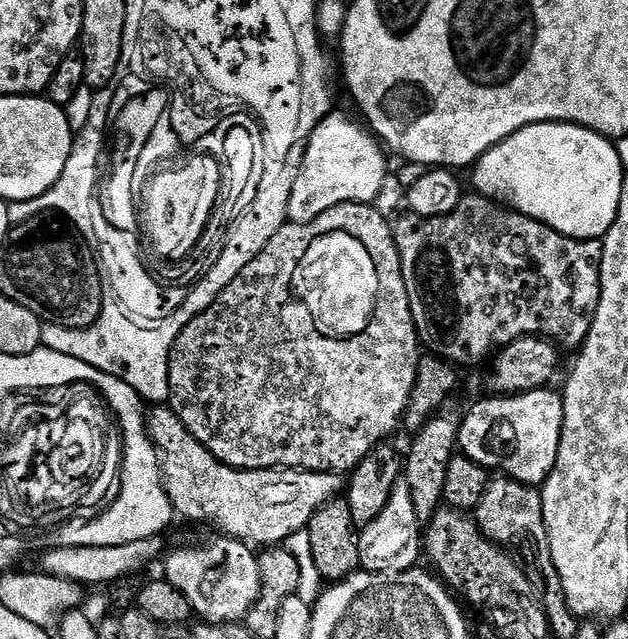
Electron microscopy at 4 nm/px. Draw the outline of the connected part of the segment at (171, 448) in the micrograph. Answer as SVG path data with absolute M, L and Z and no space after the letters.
M153 406L147 412L149 437L157 447L157 461L161 464L161 483L165 485L174 513L189 520L202 520L222 528L226 537L244 540L250 545L281 546L288 536L304 533L309 519L327 502L338 499L346 491L347 480L340 472L302 472L299 468L232 468L216 460L183 426L181 419L168 406Z

